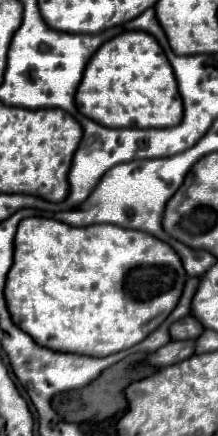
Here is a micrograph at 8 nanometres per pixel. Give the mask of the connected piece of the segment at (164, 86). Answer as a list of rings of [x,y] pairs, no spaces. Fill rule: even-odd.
[[[124,32],[104,42],[90,58],[74,102],[80,114],[108,128],[170,128],[182,122],[184,110],[164,50],[144,32]]]

